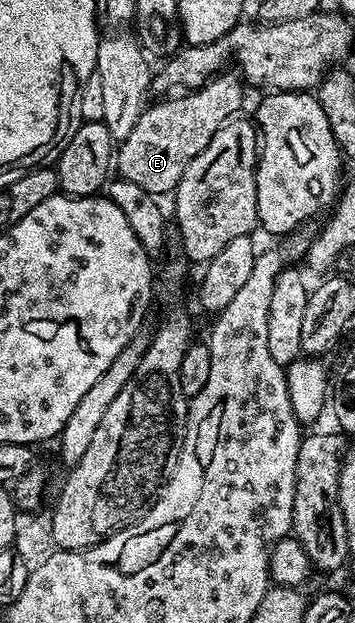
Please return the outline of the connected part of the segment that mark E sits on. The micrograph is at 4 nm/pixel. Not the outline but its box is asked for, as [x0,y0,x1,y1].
[116,72,246,195]

